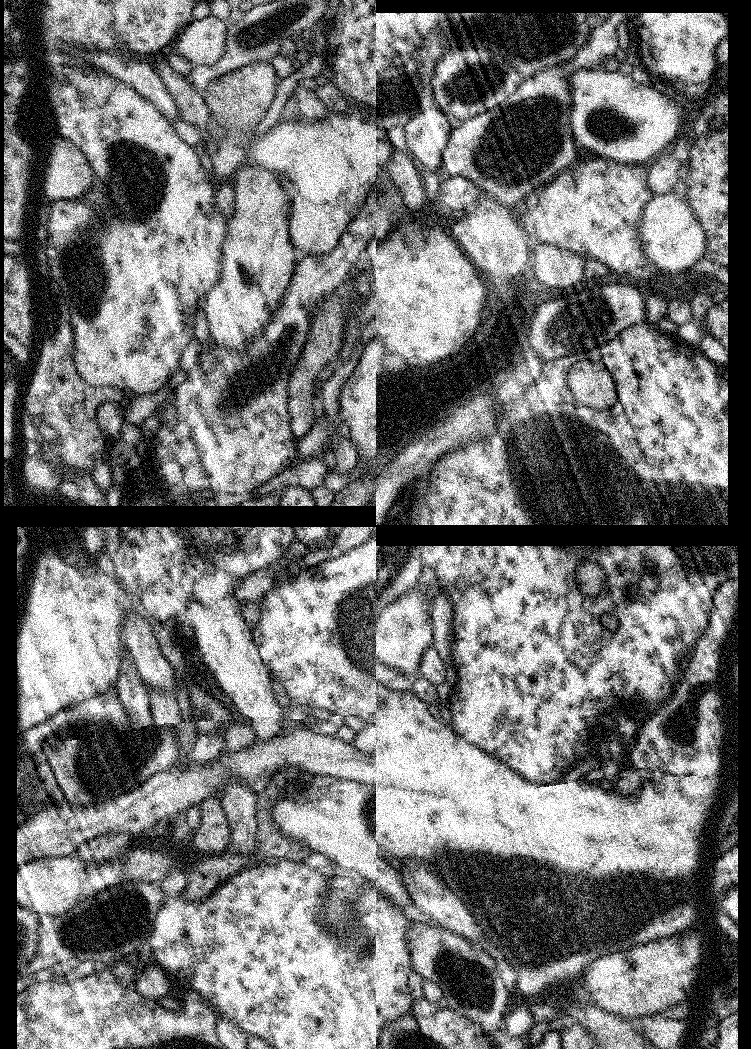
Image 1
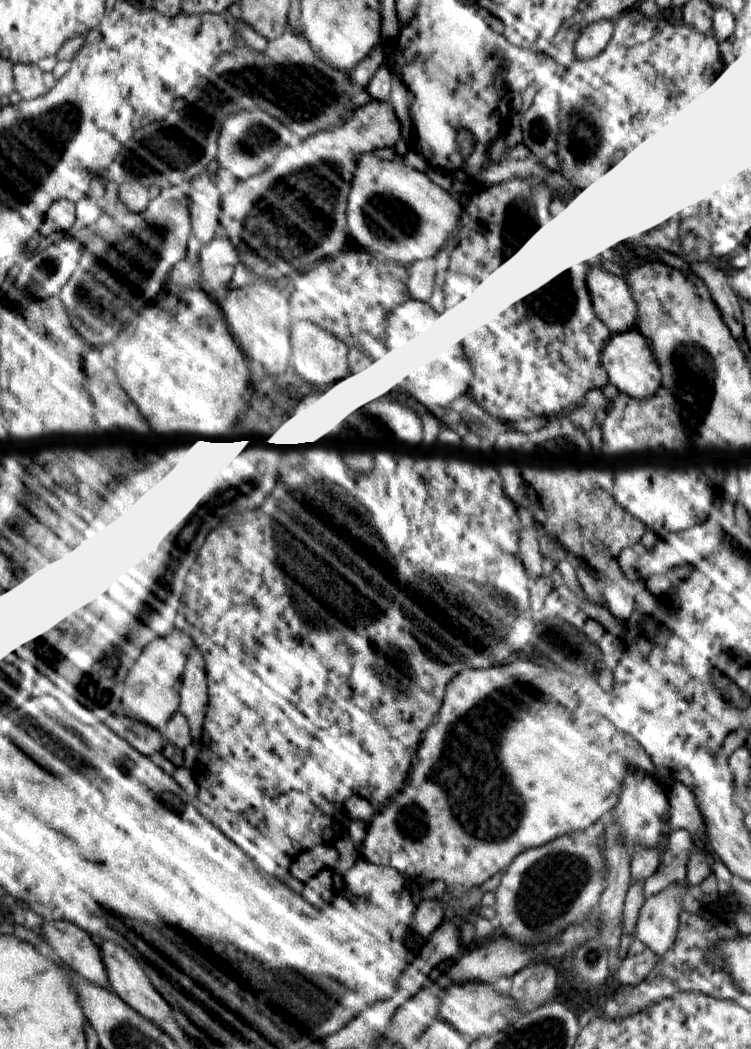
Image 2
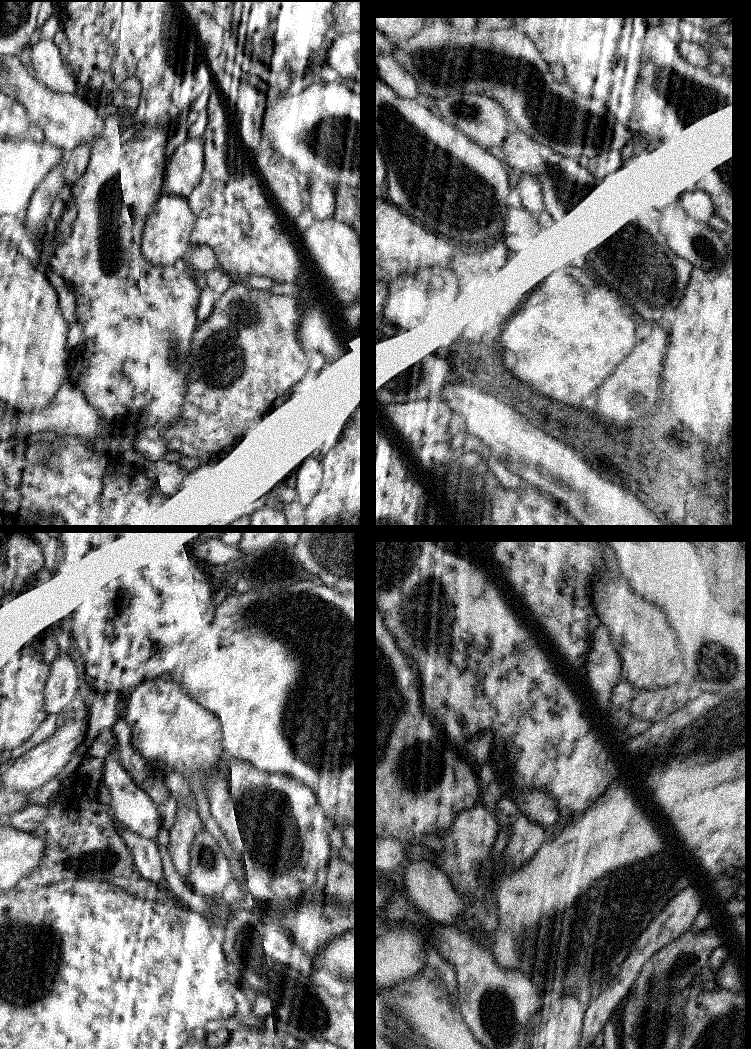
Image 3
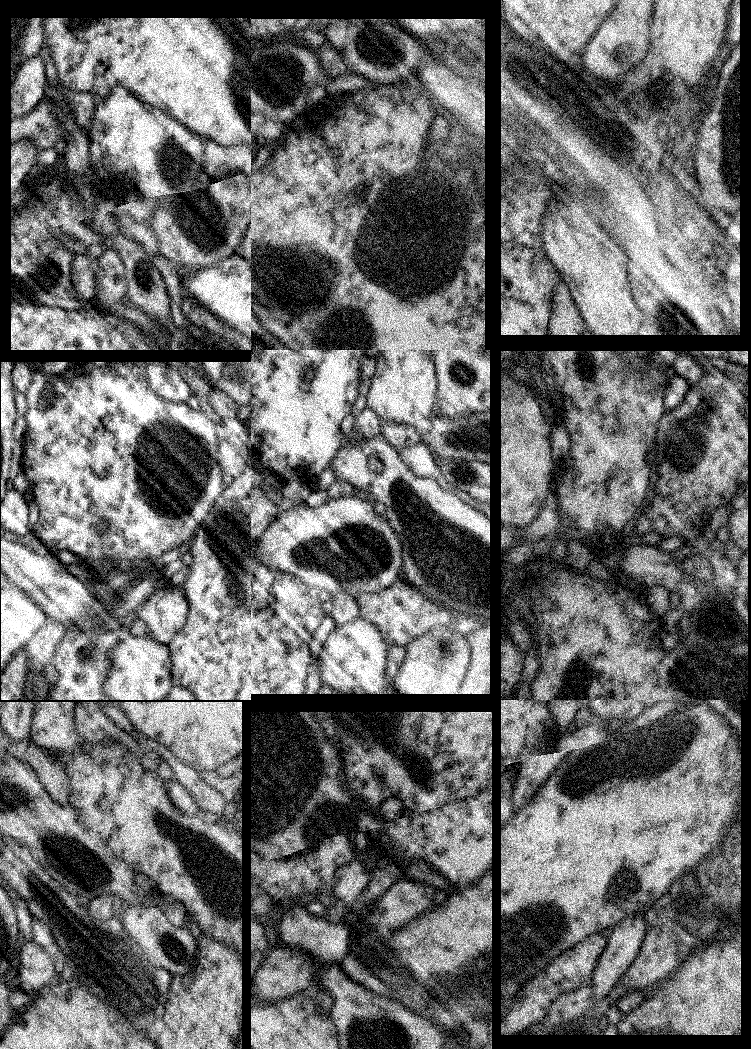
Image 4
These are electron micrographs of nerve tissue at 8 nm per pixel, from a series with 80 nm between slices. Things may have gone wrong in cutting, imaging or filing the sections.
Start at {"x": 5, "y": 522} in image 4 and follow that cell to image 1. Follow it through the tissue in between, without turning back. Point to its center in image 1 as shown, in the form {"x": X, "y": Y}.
{"x": 204, "y": 43}

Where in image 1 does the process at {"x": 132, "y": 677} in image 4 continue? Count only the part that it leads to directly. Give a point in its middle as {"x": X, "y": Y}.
{"x": 58, "y": 168}

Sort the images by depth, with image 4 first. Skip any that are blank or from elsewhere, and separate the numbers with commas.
4, 3, 2, 1

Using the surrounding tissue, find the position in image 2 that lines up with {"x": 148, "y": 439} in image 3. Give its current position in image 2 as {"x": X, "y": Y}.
{"x": 650, "y": 564}

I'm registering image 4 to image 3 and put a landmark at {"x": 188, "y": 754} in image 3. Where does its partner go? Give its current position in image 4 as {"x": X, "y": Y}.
{"x": 158, "y": 161}

